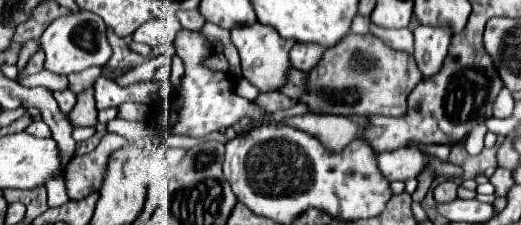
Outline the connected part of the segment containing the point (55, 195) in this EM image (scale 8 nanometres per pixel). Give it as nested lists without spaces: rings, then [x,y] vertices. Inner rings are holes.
[[[52,176],[46,180],[46,190],[48,190],[48,204],[50,206],[60,206],[64,202],[68,202],[68,194],[66,194],[66,180],[64,176]]]

